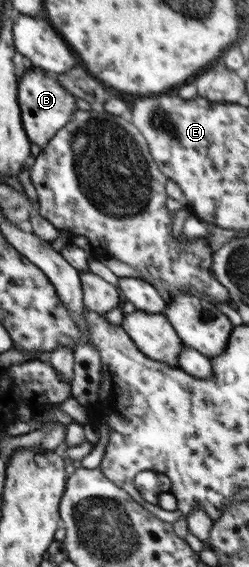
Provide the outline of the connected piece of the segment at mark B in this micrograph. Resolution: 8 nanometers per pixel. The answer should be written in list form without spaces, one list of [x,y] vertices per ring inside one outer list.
[[[38,68],[26,71],[19,78],[18,104],[20,104],[22,127],[30,143],[43,148],[72,119],[72,113],[78,109],[76,96],[70,94],[55,75]]]

